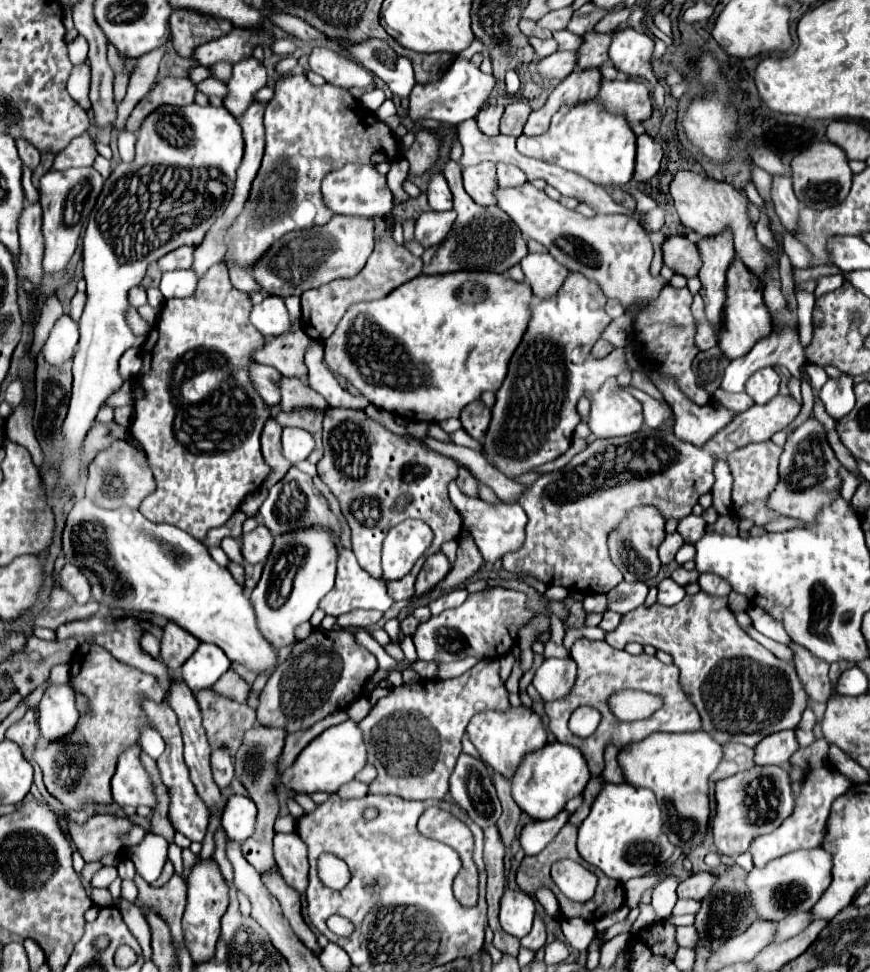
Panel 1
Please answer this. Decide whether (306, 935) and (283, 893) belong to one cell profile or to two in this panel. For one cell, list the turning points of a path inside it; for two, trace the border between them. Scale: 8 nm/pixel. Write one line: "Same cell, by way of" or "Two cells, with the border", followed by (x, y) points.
Same cell, by way of (291, 914)

